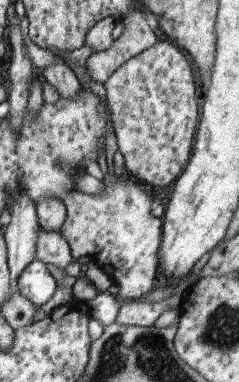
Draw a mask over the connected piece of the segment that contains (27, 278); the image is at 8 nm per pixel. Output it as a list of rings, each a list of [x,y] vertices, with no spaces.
[[[35,259],[19,276],[18,286],[19,292],[39,308],[53,298],[57,284],[47,265]]]

